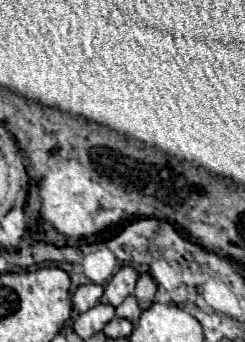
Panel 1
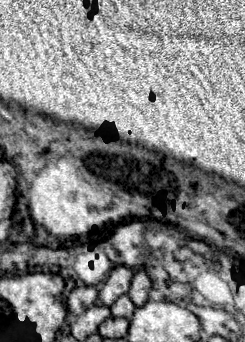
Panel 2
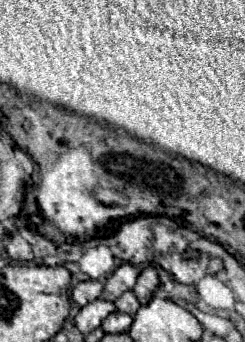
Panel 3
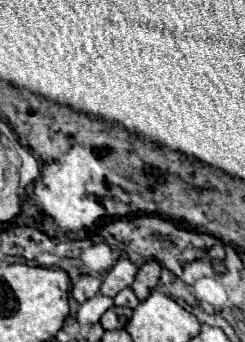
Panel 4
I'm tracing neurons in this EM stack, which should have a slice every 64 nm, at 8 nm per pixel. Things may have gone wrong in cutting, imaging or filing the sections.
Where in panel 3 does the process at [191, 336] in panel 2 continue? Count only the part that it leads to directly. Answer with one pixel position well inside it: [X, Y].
[164, 331]

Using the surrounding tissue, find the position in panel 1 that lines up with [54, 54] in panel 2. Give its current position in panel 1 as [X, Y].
[72, 51]

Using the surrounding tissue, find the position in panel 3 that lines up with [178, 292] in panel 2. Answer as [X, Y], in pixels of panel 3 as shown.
[183, 295]

